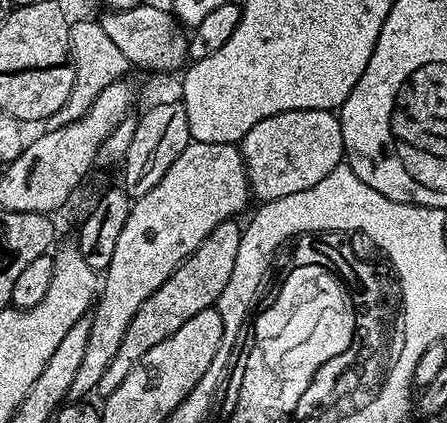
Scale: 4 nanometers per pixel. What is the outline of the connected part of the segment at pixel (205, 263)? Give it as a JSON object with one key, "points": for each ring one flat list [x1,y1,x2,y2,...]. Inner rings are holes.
{"points":[[234,219,221,222,211,231,205,240,185,258,179,266,167,278,141,302,141,308,137,314,133,314,133,322,129,322,129,330,125,330,125,336,121,338,121,346,117,354,109,362,105,372,101,374,101,380,97,389,100,397,107,397,125,382,125,374,133,370,133,366,148,350,153,350,157,342,165,342,169,334,181,330,193,314,199,314,206,308,214,308,221,298,221,290,229,283,229,274,233,274,233,262,241,254,244,247,243,234,240,225,235,225]]}

